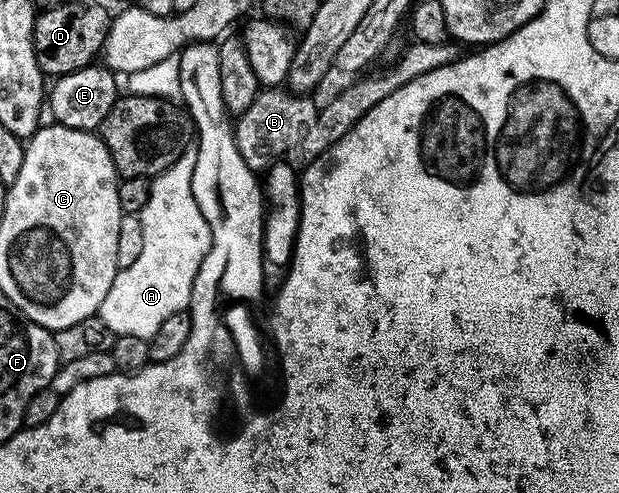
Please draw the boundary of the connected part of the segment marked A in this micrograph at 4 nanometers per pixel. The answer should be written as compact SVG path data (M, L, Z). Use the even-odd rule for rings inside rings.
M187 149L171 167L153 176L148 205L144 205L140 216L144 225L144 246L140 248L140 257L136 257L133 265L119 270L112 281L112 289L108 289L98 307L97 318L102 319L115 336L127 335L149 340L156 329L164 325L164 320L172 317L172 313L189 308L196 273L200 273L200 265L210 248L210 226L208 221L204 221L204 213L200 213L200 205L196 205L196 197L192 197L192 169L196 169L196 157L193 150Z

